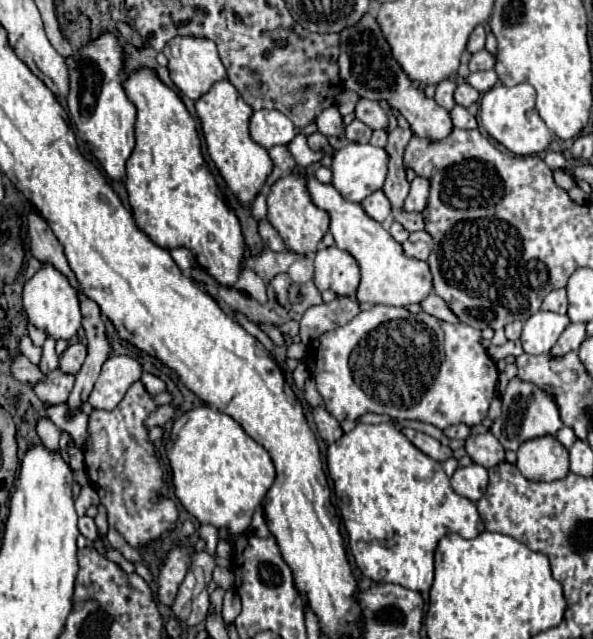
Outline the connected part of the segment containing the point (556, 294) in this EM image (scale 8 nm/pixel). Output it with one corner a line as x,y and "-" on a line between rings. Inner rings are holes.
554,289
552,293
548,293
546,299
542,301
542,309
544,311
554,311
554,313
560,313
560,315
566,315
566,309
568,309
566,291
564,289

